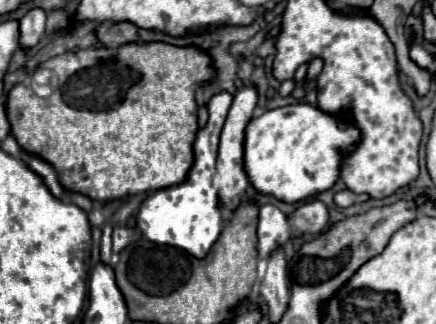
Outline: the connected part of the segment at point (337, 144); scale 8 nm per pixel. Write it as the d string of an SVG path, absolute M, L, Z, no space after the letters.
M308 102L290 104L284 108L268 110L258 118L252 118L246 128L244 140L244 166L254 184L262 194L272 194L282 202L296 204L310 196L330 190L340 178L340 158L360 144L360 128L352 122L352 116L324 114L318 106Z

